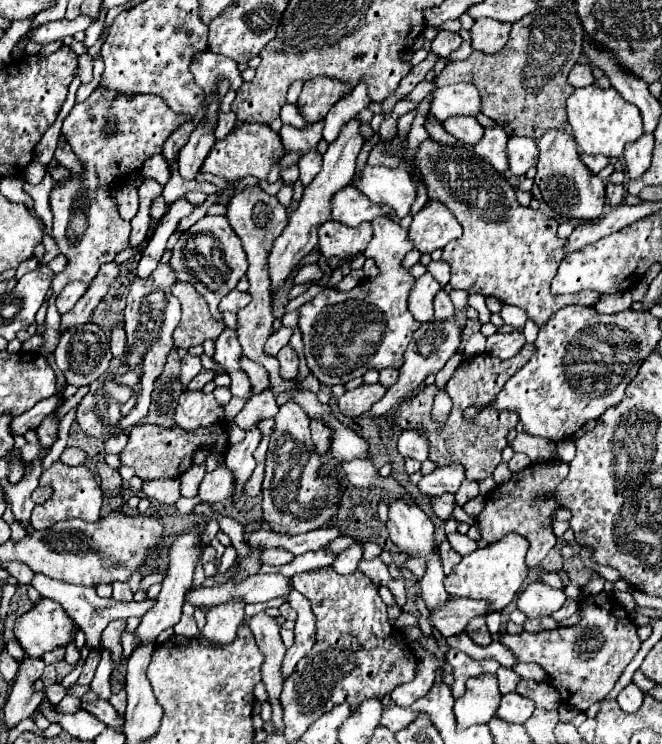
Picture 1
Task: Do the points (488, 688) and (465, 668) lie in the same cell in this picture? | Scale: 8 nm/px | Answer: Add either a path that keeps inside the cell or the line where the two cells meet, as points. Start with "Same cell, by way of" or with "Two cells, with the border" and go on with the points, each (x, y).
Two cells, with the border (455, 699), (464, 695), (466, 691), (465, 683), (467, 683), (468, 678), (485, 673), (496, 675)

